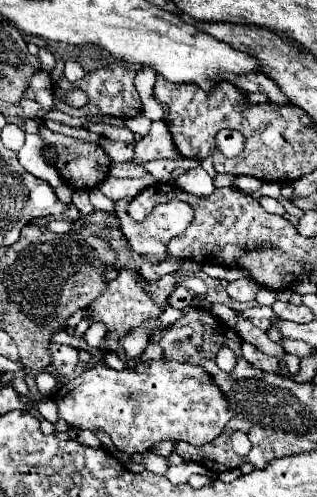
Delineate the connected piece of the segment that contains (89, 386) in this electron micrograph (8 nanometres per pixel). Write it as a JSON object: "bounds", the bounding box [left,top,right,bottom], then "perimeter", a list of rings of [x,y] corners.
{"bounds":[55,359,231,455],"perimeter":[[[131,359],[131,365],[125,365],[125,369],[121,371],[115,371],[99,361],[91,369],[83,371],[79,377],[71,379],[69,385],[63,385],[61,397],[57,397],[55,401],[59,405],[61,419],[79,429],[107,433],[113,439],[115,447],[127,455],[145,453],[159,441],[187,441],[195,447],[211,443],[223,433],[223,427],[231,419],[225,395],[205,369],[169,359],[155,359],[145,363],[141,363],[139,359]]]}

